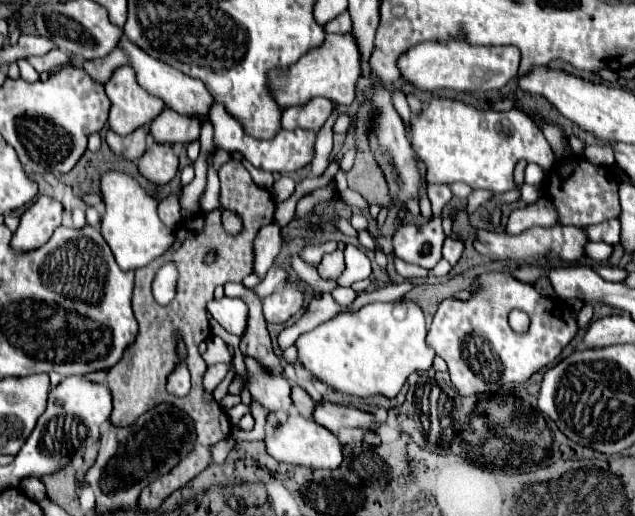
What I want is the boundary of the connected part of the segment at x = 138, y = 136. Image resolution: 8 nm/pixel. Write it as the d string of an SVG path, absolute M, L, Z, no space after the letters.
M137 129L127 137L119 137L117 133L109 131L105 137L109 149L127 161L137 161L145 153L145 139L147 139L147 129Z

